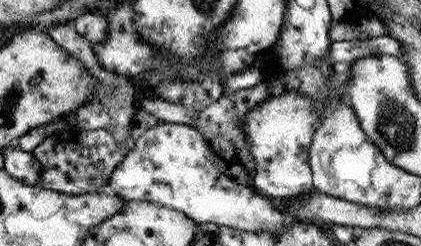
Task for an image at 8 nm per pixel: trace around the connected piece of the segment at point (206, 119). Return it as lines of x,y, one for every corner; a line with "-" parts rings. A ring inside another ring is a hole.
260,82
254,87
236,90
229,96
219,97
215,103
209,104
199,115
192,117
192,121
189,121
189,127
197,129
209,145
209,149
213,151
213,158
218,164
221,176
251,189
255,173
254,161
249,153
250,147
244,142
245,130
241,128
242,117
252,110
256,103
265,101
269,96
273,96
272,91

